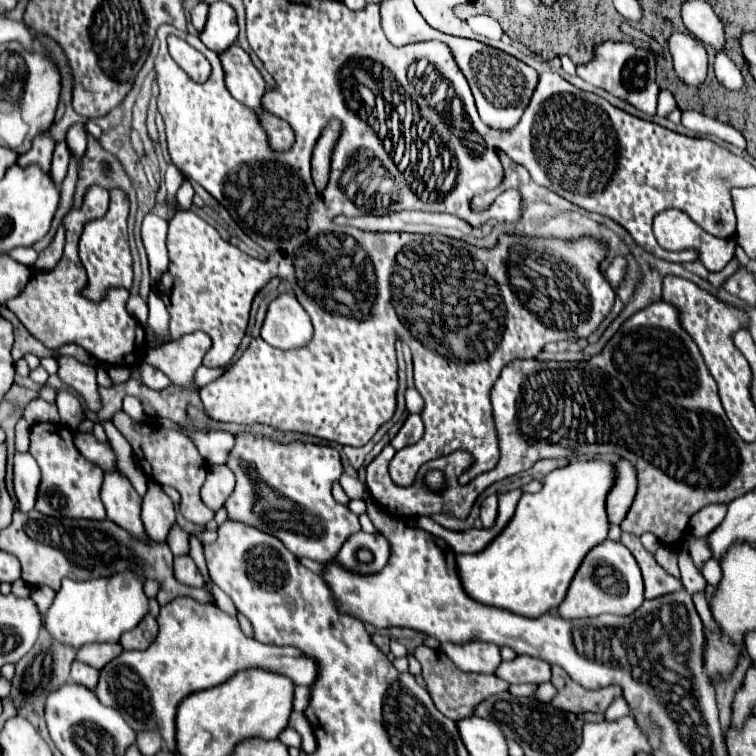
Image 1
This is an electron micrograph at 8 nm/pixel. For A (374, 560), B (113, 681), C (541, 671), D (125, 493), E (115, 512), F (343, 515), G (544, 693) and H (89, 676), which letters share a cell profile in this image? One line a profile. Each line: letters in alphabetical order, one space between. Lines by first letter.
A
B
C
D E
F
G
H

